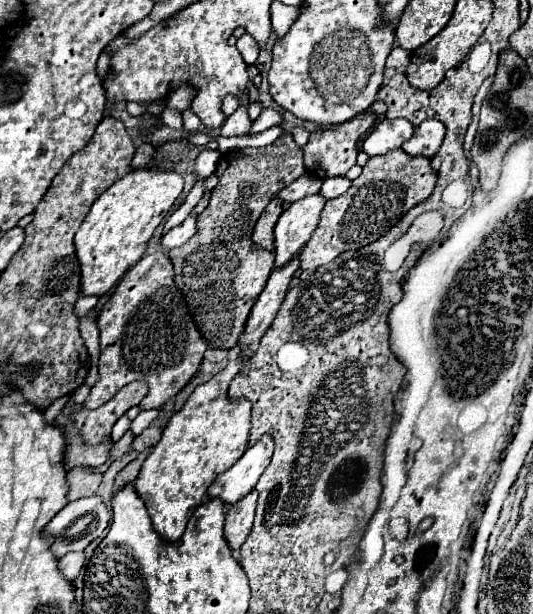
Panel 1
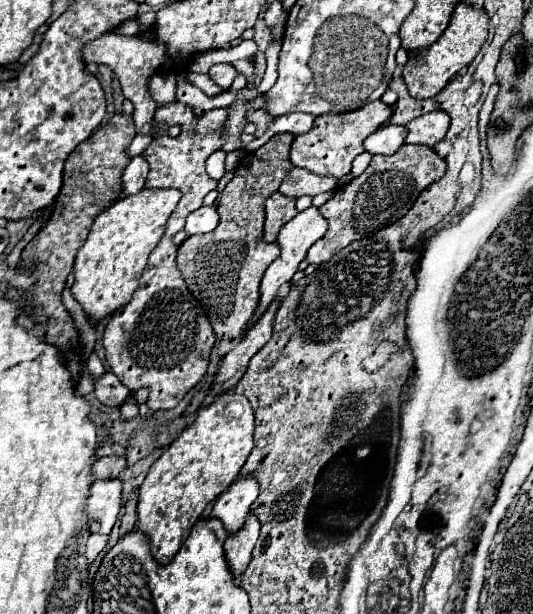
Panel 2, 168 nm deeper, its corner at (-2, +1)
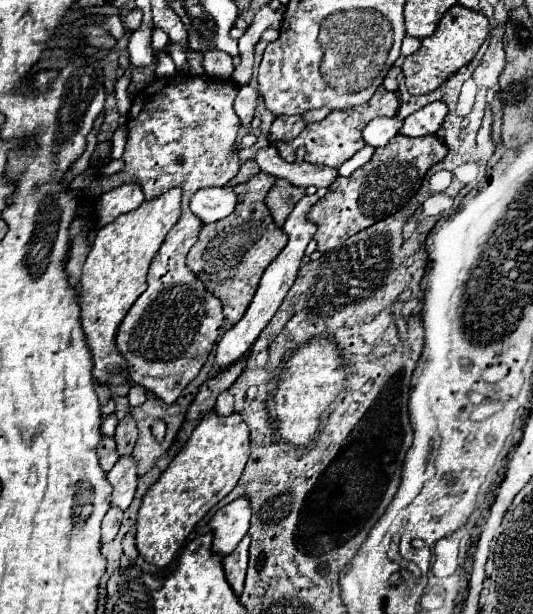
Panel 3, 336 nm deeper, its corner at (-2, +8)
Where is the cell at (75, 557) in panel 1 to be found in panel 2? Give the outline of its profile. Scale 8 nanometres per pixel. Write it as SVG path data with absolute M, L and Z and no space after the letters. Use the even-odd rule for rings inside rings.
M90 535L88 541L86 541L86 551L84 551L84 557L86 557L86 563L94 563L94 559L98 557L98 553L106 547L106 541L108 537L106 535Z

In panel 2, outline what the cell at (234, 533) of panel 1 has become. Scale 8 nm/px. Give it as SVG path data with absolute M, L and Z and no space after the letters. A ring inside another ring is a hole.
M250 511L242 525L242 531L228 535L228 539L224 543L224 551L226 551L228 565L236 577L242 575L242 571L248 567L258 533L260 533L260 523L258 523L258 519L254 519L254 513Z

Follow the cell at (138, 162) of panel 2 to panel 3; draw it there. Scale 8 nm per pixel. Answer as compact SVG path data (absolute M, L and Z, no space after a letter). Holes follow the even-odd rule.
M124 184L118 186L106 194L100 196L98 200L98 226L110 224L114 222L118 216L136 210L142 204L144 196L142 196L142 188L138 188L138 184Z

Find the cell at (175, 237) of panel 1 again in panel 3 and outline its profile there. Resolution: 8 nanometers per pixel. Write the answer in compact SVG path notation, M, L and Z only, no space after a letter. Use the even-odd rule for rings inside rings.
M222 186L222 188L202 188L190 198L190 210L204 222L218 222L226 216L230 216L236 208L238 194L234 192L234 186Z

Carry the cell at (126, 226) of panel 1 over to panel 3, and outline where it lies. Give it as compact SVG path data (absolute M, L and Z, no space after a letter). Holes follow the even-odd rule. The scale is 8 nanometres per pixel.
M172 188L98 230L80 278L82 328L94 356L92 378L102 386L122 386L130 382L128 362L116 348L116 332L130 306L146 290L146 274L166 234L180 218L180 188Z

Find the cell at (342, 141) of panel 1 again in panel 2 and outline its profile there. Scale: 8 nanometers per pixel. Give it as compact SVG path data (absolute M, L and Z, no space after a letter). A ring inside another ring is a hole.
M374 101L374 103L368 103L368 105L348 111L348 113L316 117L312 131L294 139L292 151L290 151L290 161L296 167L304 167L312 173L330 175L334 179L340 179L342 175L346 175L352 169L354 157L364 153L364 145L362 145L364 139L370 133L374 133L378 127L388 123L390 115L392 115L392 109L388 105L384 105L382 101Z

